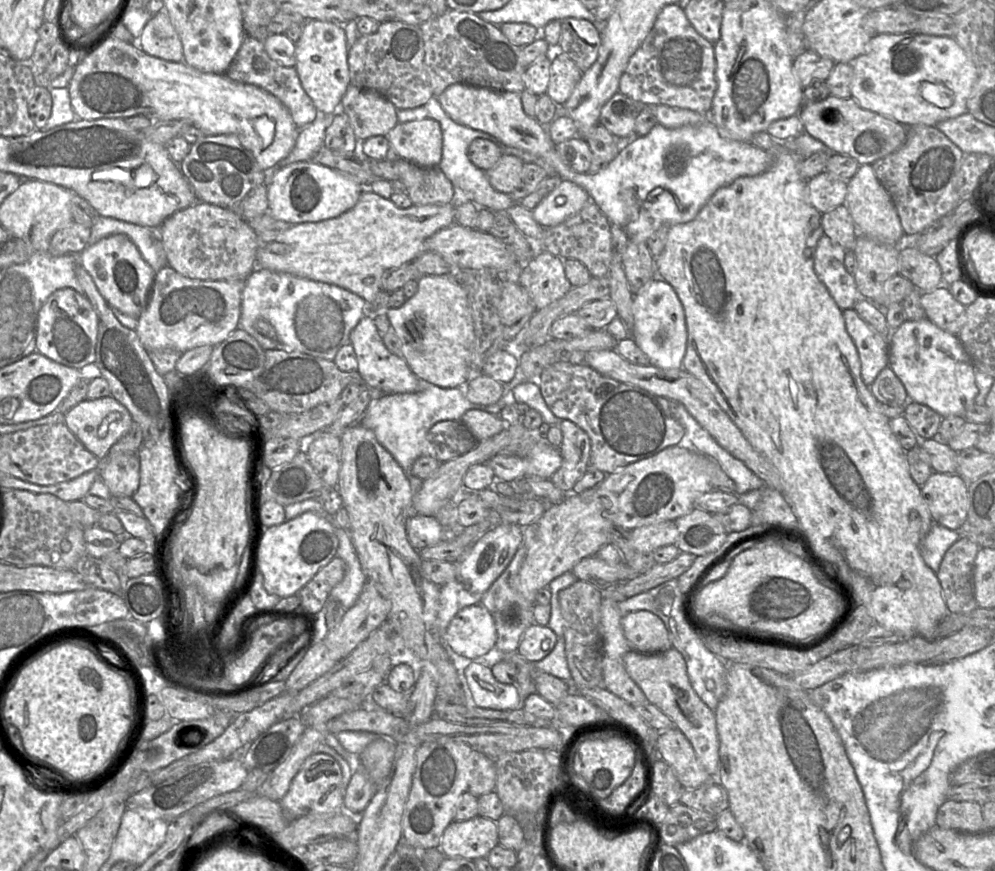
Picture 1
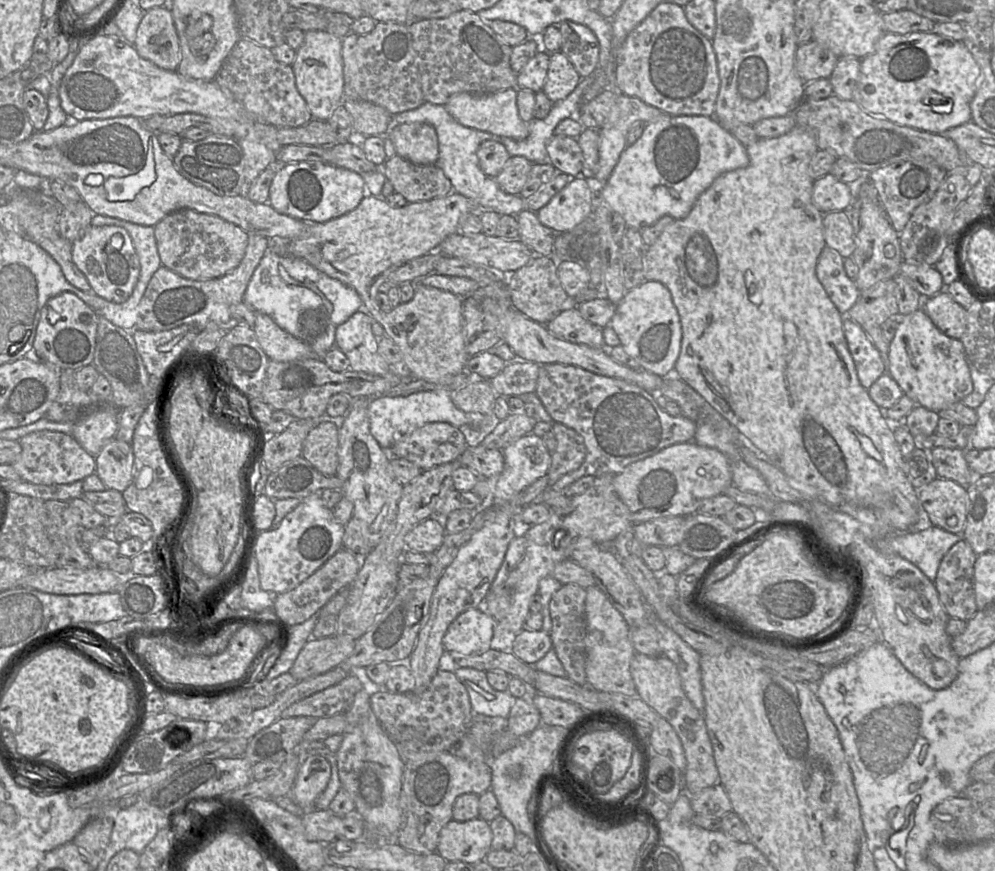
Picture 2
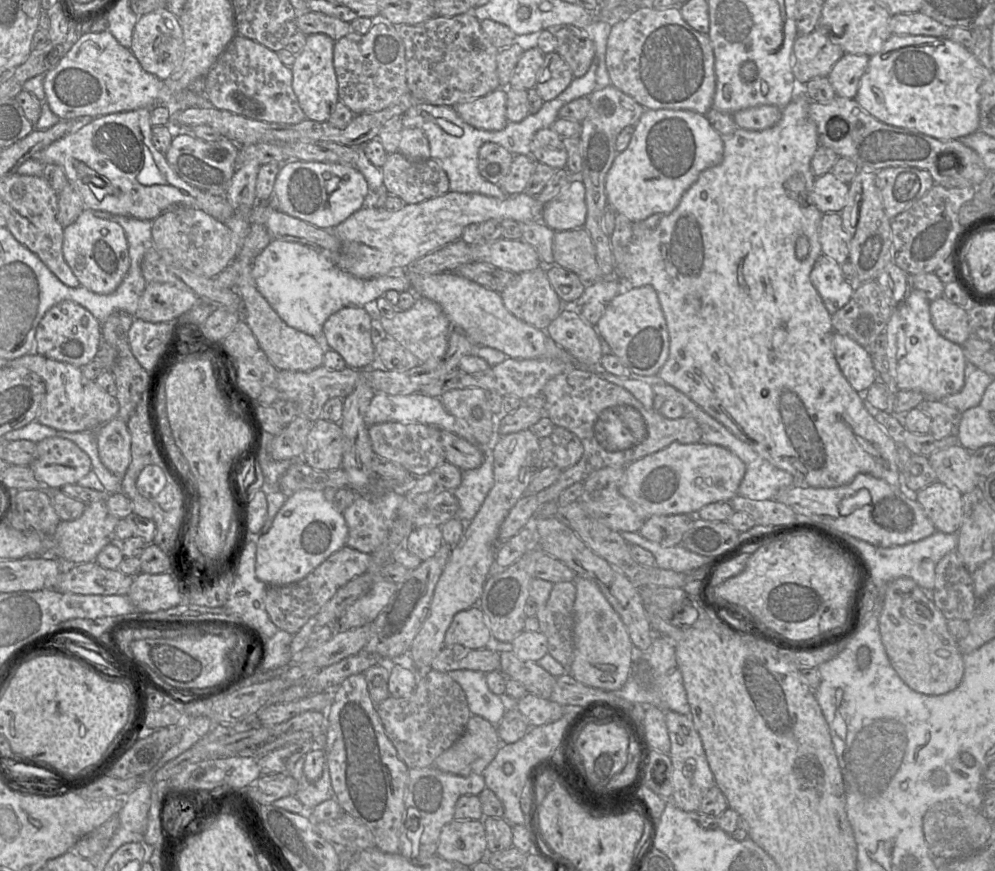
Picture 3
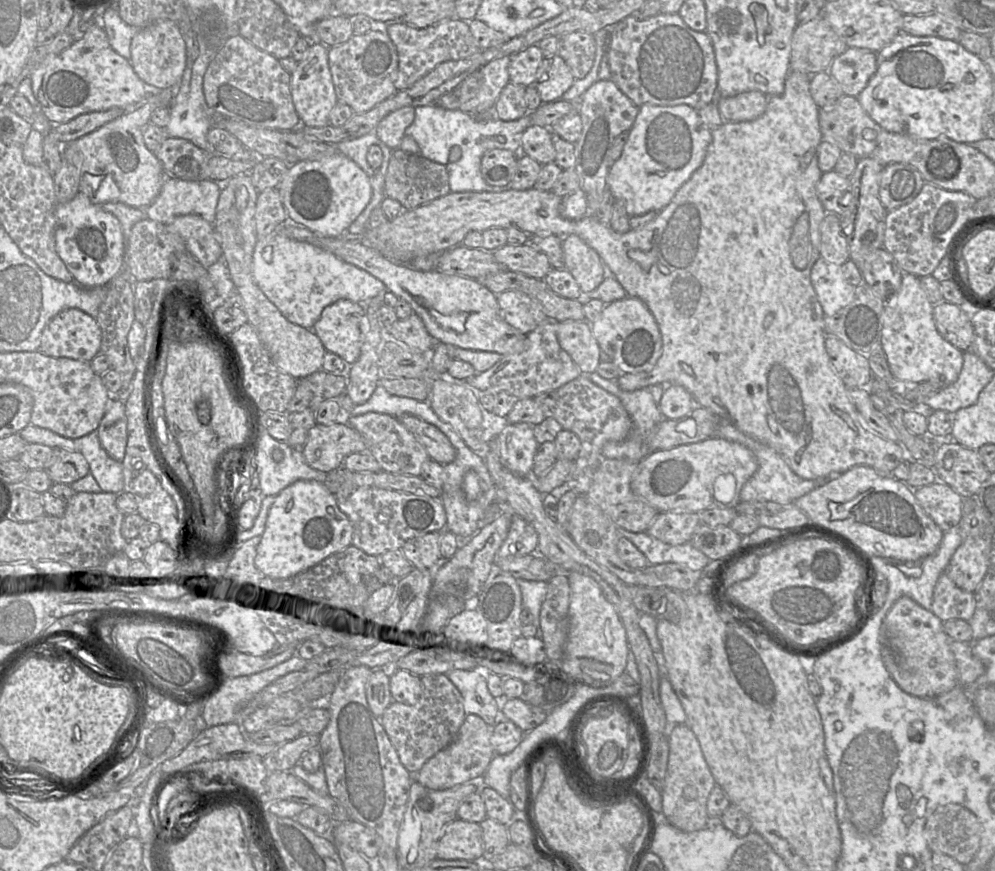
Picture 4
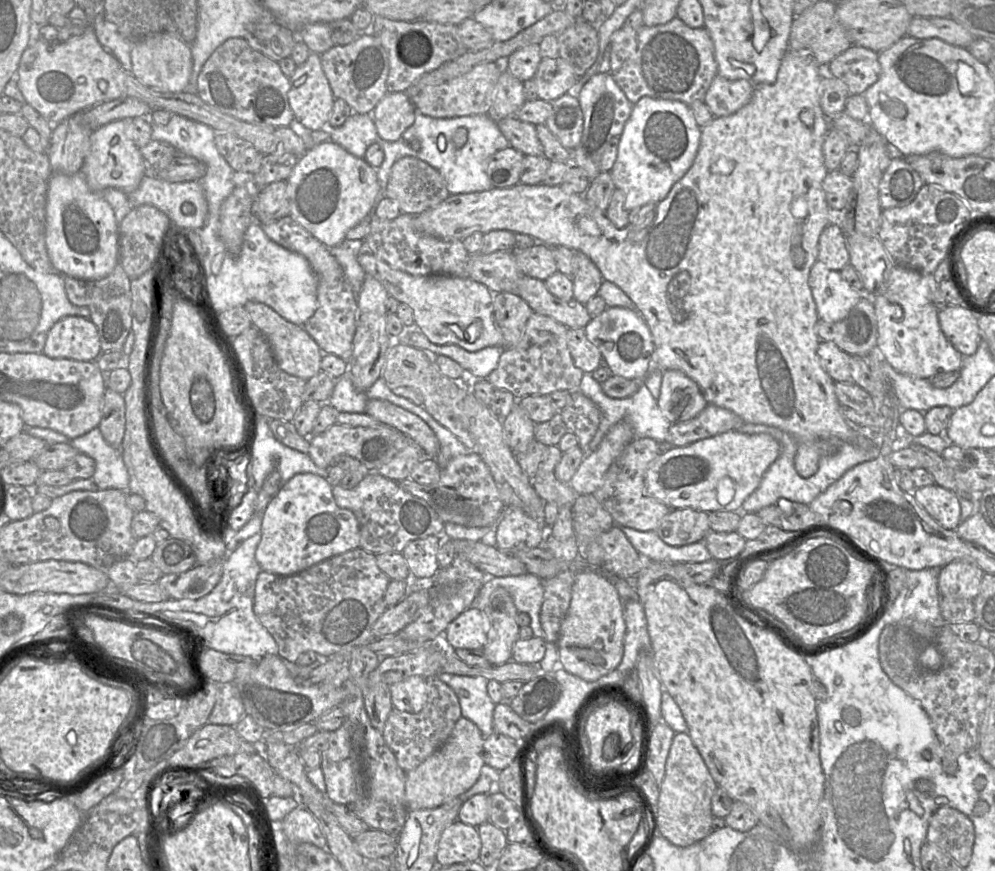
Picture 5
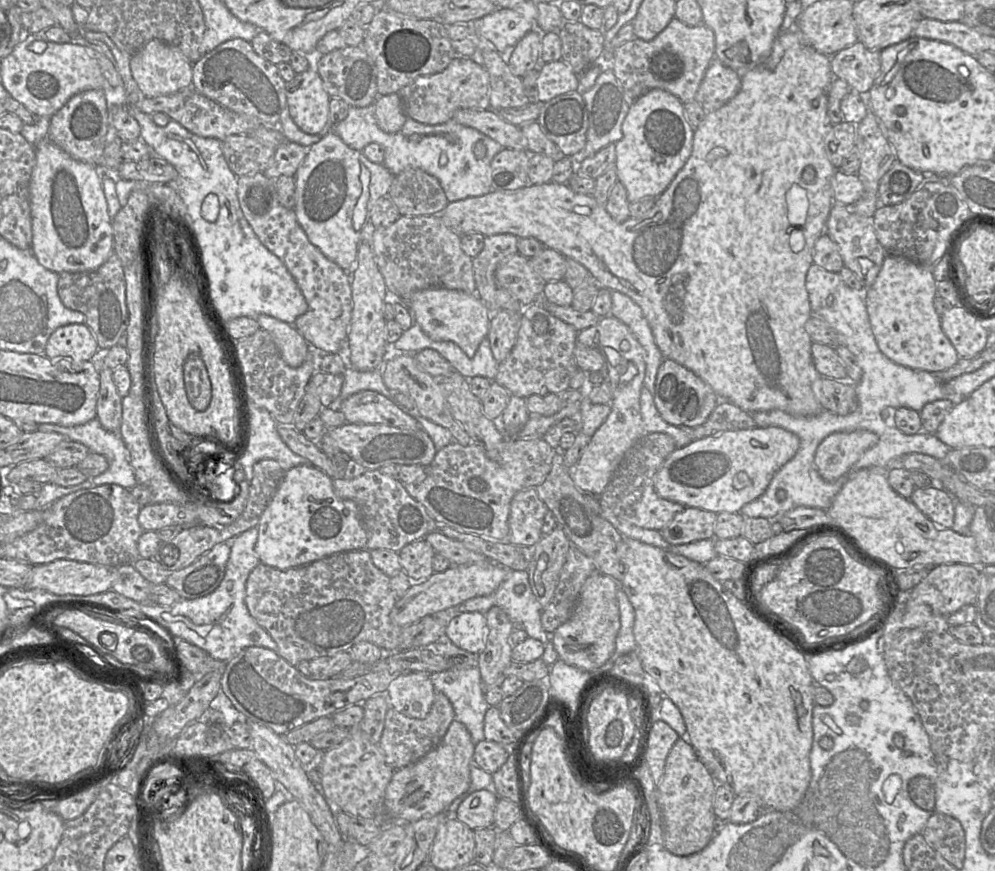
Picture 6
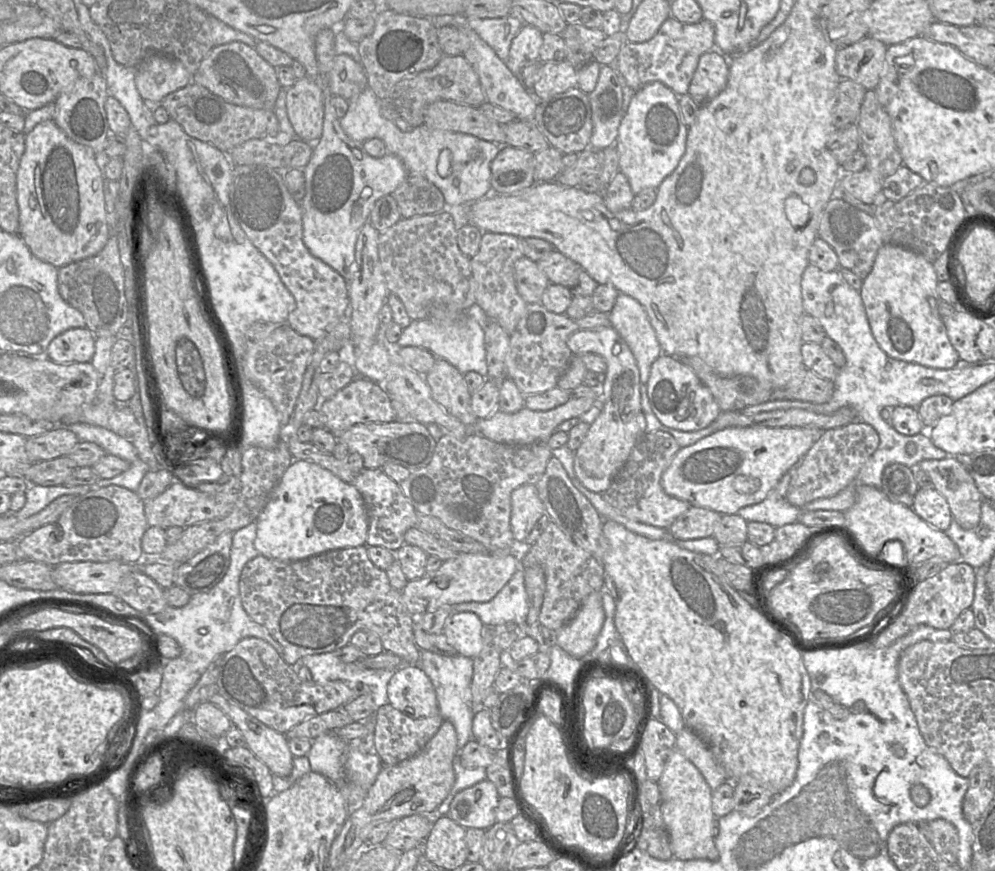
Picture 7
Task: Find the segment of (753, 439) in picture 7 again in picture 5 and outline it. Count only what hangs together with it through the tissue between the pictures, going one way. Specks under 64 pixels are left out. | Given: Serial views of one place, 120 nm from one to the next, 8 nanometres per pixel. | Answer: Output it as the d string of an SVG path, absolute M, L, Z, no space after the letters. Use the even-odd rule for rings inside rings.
M737 430L726 431L686 446L668 446L663 448L646 471L646 492L671 509L688 507L704 512L735 511L757 489L764 473L780 452L781 444L770 434L748 434Z

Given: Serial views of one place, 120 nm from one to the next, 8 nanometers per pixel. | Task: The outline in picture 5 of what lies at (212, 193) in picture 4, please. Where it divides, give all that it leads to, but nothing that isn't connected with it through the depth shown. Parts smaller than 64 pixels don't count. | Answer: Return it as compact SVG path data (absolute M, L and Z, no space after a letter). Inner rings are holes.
M145 175L139 186L130 193L127 193L132 208L140 205L152 205L166 214L172 224L184 229L201 229L208 216L208 203L204 190L199 181L167 182L156 178L154 175ZM189 202L195 206L195 213L185 215L182 212L182 205Z

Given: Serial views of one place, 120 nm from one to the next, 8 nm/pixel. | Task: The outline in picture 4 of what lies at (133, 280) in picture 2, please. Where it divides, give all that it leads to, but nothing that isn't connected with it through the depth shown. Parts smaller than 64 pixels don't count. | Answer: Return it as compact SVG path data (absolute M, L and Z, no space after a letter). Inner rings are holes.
M80 191L72 200L59 203L56 207L55 243L56 251L72 274L74 282L84 288L104 286L124 270L124 237L119 220L100 205L93 204Z

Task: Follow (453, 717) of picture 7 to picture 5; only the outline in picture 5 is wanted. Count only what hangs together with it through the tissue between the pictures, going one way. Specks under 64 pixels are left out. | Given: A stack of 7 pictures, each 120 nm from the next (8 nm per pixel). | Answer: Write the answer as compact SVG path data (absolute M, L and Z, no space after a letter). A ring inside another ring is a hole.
M439 673L436 677L457 695L461 715L474 722L484 737L494 732L493 712L496 704L487 692L488 679L483 676L461 676Z

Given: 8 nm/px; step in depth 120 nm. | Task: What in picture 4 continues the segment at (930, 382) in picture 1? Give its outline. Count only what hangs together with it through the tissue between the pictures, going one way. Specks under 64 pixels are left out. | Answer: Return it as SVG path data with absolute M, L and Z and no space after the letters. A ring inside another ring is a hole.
M905 273L899 291L886 302L883 312L881 345L893 377L902 385L922 382L954 383L962 370L964 352L945 340L933 317L934 305L928 300L919 277Z

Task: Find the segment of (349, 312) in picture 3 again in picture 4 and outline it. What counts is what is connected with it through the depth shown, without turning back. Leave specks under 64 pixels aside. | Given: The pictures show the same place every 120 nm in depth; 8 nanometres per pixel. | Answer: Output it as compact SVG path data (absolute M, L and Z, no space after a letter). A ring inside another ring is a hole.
M340 299L323 309L312 330L326 351L339 355L350 366L360 356L363 326L367 331L365 305Z

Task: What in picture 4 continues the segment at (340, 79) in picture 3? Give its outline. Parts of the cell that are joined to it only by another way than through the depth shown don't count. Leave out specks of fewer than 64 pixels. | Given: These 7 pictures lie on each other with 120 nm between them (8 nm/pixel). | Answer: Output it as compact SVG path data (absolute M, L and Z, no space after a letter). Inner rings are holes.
M370 30L354 34L342 44L328 47L328 64L337 99L351 107L354 114L364 113L394 95L398 73L397 49L386 32Z

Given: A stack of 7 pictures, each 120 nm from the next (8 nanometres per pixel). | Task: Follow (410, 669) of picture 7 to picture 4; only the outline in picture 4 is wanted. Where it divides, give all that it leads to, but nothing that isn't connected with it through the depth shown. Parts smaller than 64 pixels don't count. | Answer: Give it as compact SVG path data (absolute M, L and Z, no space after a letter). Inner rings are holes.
M395 664L381 667L389 676L390 693L395 702L415 705L422 694L421 677L409 671L397 669Z

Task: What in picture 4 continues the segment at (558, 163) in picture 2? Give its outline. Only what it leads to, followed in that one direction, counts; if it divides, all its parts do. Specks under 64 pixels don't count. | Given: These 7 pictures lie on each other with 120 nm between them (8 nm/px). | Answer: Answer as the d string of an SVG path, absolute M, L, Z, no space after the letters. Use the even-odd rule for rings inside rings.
M529 126L523 132L520 153L530 156L542 165L553 163L556 150L552 141L552 131L544 126Z

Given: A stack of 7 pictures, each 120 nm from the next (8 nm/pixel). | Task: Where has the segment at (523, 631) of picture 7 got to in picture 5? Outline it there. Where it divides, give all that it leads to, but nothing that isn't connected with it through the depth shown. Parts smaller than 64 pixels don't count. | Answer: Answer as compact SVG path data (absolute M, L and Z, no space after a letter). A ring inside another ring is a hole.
M529 572L517 576L488 577L481 586L475 604L472 606L481 609L481 604L485 604L491 593L499 587L509 592L518 612L529 615L531 619L529 626L533 635L545 639L545 633L540 623L540 611L545 591L544 581Z

